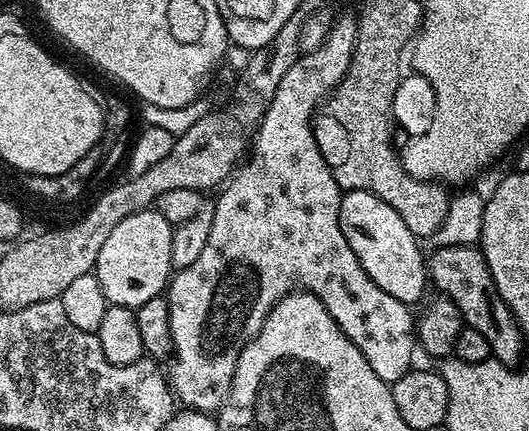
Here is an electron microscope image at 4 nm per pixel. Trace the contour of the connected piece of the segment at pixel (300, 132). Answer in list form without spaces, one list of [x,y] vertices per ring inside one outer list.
[[[335,16],[324,43],[320,43],[320,47],[316,47],[316,51],[302,53],[296,59],[296,63],[292,63],[292,67],[284,75],[284,79],[280,79],[280,87],[276,87],[272,99],[262,111],[262,119],[258,122],[256,132],[252,137],[254,158],[251,159],[250,165],[243,164],[225,182],[224,188],[217,194],[217,196],[219,195],[218,201],[213,202],[212,232],[208,234],[208,243],[204,246],[204,252],[200,254],[200,259],[196,259],[196,263],[191,263],[189,267],[177,270],[168,282],[164,296],[168,303],[168,315],[172,323],[172,343],[174,344],[172,360],[169,362],[171,365],[170,369],[168,368],[168,380],[175,398],[187,409],[196,409],[199,413],[213,414],[222,408],[226,396],[230,393],[236,363],[238,356],[242,353],[242,348],[258,334],[260,327],[264,327],[268,315],[276,307],[278,300],[285,297],[295,287],[316,295],[316,299],[320,299],[320,303],[324,303],[324,307],[328,307],[328,315],[332,315],[332,319],[336,319],[340,331],[344,331],[344,335],[348,335],[348,339],[352,339],[352,343],[356,343],[356,347],[360,347],[360,355],[364,355],[364,359],[368,359],[372,371],[376,371],[376,375],[380,375],[380,379],[393,383],[412,369],[410,360],[413,359],[414,353],[416,354],[415,314],[412,312],[411,306],[400,303],[400,299],[392,299],[392,295],[388,295],[388,291],[380,291],[380,287],[376,287],[376,283],[372,283],[368,271],[364,271],[360,259],[356,259],[356,251],[352,251],[352,247],[348,247],[348,239],[344,239],[344,231],[340,231],[340,203],[342,202],[343,190],[339,189],[336,179],[332,179],[332,171],[328,167],[328,163],[324,163],[324,155],[320,155],[320,147],[316,147],[316,139],[314,138],[314,114],[317,113],[319,105],[338,86],[340,79],[344,79],[344,75],[352,63],[357,34],[357,16]]]

